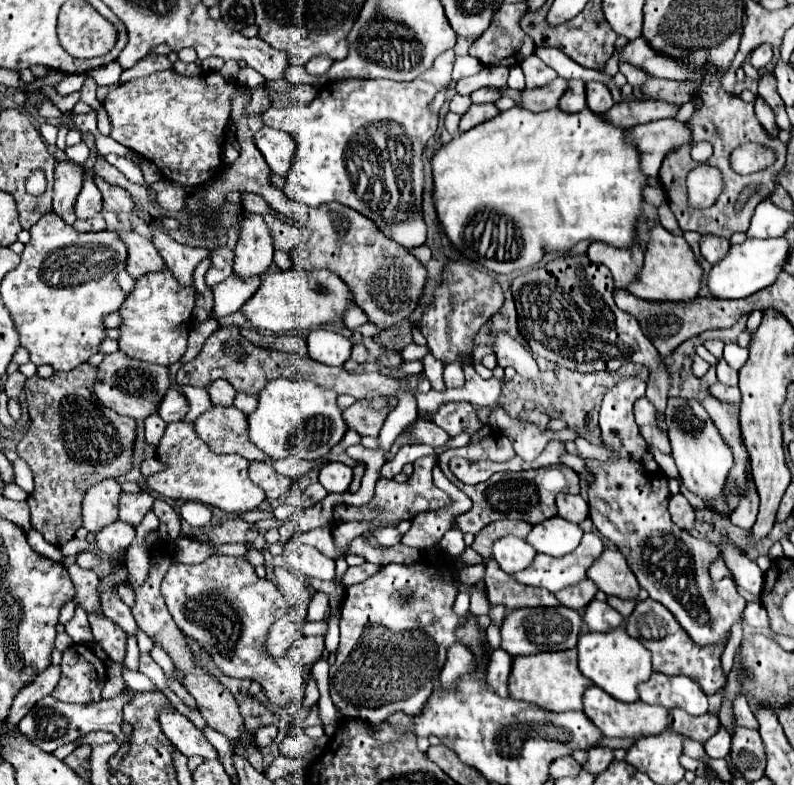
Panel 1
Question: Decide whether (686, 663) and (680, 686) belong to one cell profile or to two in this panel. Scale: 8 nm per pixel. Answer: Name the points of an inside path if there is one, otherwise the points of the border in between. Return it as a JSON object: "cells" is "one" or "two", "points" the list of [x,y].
{"cells":"two","points":[[653,672],[665,673],[671,676],[687,675],[690,679],[696,681],[705,691],[705,694],[710,697]]}

